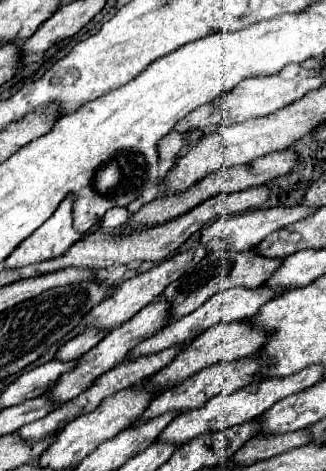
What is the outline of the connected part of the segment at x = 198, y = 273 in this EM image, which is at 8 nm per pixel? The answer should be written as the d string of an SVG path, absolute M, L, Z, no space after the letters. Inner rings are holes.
M218 250L208 254L206 258L202 258L194 268L190 268L184 276L180 276L178 280L174 280L170 286L166 286L166 290L160 294L160 300L166 300L170 304L170 316L168 322L178 320L190 312L194 312L196 308L200 308L210 296L228 290L228 288L258 288L266 282L266 278L282 264L282 260L272 260L272 258L262 258L256 256L252 250L248 252L226 252L226 250Z

